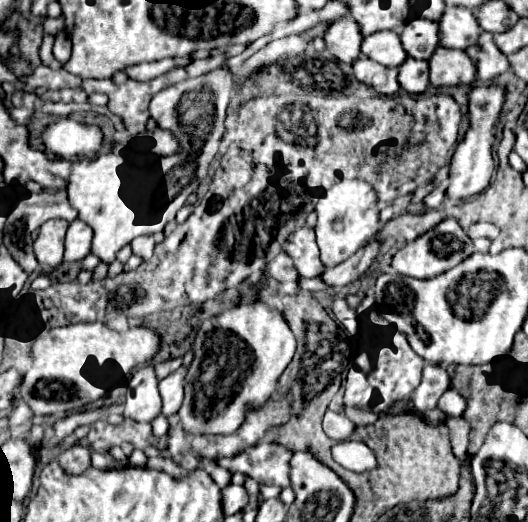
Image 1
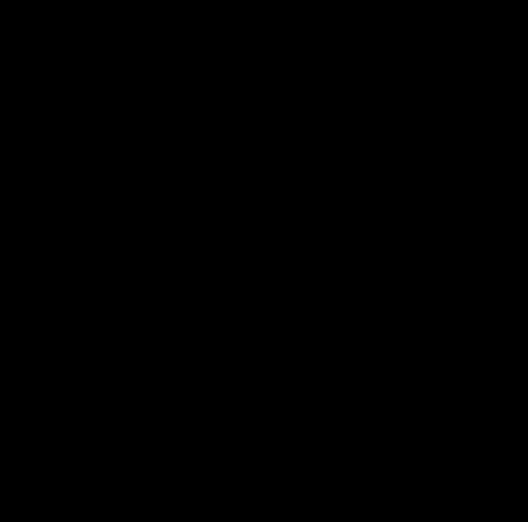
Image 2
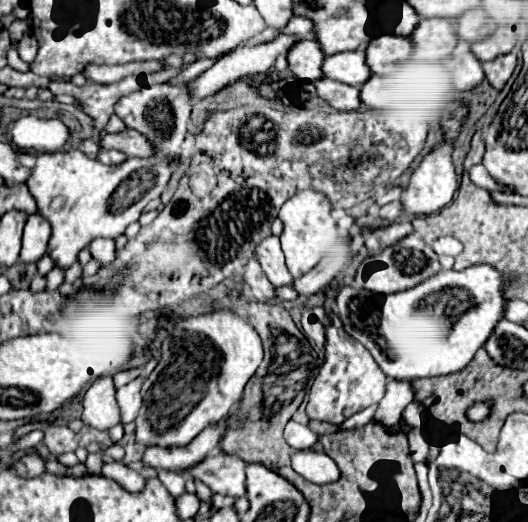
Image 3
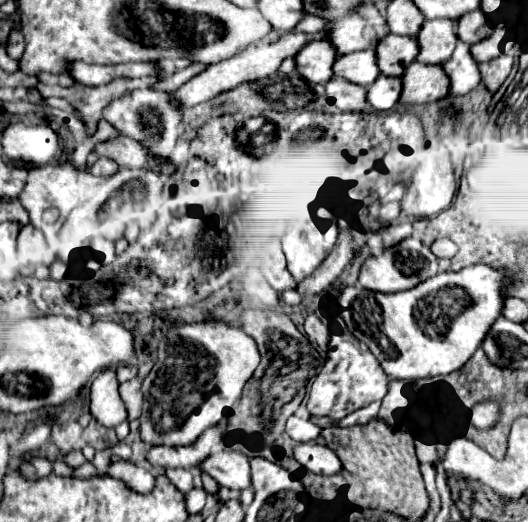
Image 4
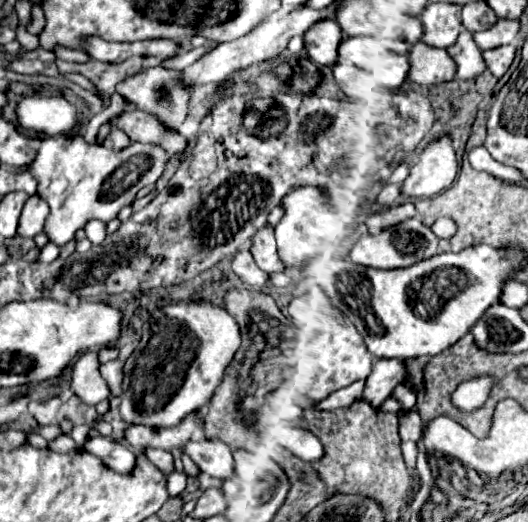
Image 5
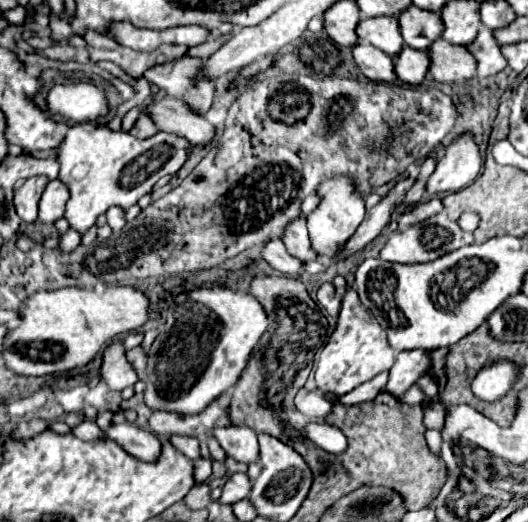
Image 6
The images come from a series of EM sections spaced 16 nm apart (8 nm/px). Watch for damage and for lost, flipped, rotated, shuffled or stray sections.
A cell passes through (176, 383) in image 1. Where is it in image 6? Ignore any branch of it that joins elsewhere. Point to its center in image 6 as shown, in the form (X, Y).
(138, 356)

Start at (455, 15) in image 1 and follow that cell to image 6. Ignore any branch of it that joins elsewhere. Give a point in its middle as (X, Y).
(462, 23)

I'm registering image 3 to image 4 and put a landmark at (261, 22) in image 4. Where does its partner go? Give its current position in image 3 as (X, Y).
(258, 19)

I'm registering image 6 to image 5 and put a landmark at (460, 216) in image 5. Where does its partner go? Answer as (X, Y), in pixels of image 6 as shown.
(484, 209)

